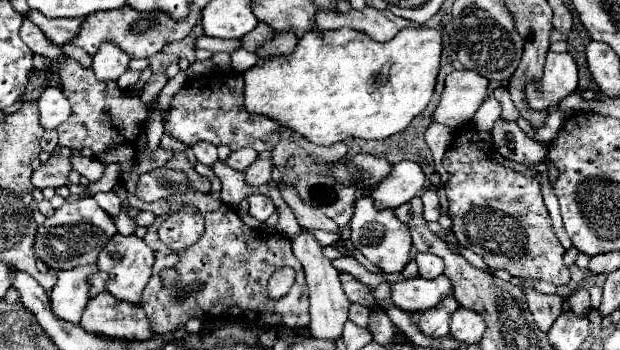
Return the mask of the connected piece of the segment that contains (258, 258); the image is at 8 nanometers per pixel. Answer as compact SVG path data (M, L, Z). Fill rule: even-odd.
M157 168L149 174L143 174L137 184L137 196L145 202L169 199L170 214L181 210L183 204L193 204L197 210L201 210L201 216L205 220L205 234L203 238L193 244L193 248L187 248L185 252L175 254L169 246L161 244L157 236L157 228L161 224L161 216L149 226L147 236L143 238L149 248L155 252L155 266L153 274L143 290L141 306L145 314L149 316L153 328L157 334L173 332L173 328L183 326L191 316L221 316L223 312L229 316L243 316L259 326L289 326L289 328L307 328L309 324L309 292L305 288L305 274L301 268L301 262L291 252L291 240L281 234L267 234L263 230L253 230L237 216L237 212L227 206L221 200L213 200L209 194L188 192L189 180L183 171L171 170L171 168ZM162 178L173 183L164 186ZM279 266L291 266L297 272L295 284L291 290L279 298L273 300L267 294L267 282L275 268ZM163 268L177 268L179 280L175 288L161 286L159 272ZM179 290L191 290L185 298L177 298Z

